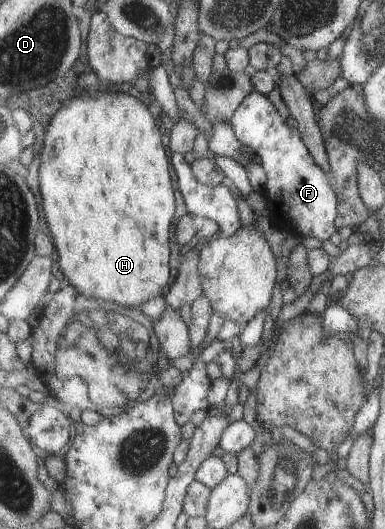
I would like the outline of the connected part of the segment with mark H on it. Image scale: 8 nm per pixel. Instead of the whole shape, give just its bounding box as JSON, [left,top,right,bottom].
[42,89,178,307]

